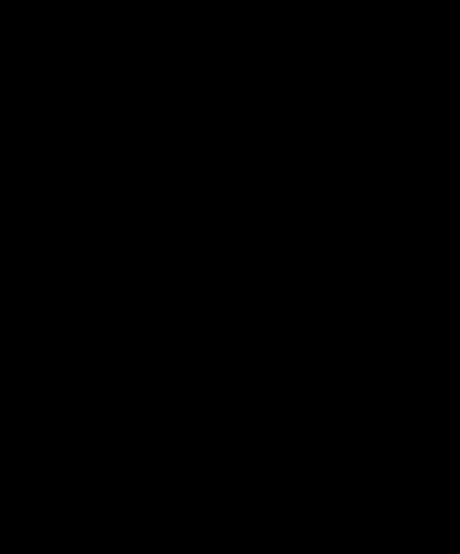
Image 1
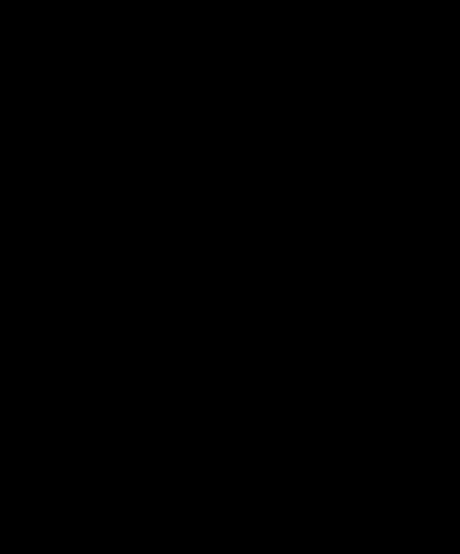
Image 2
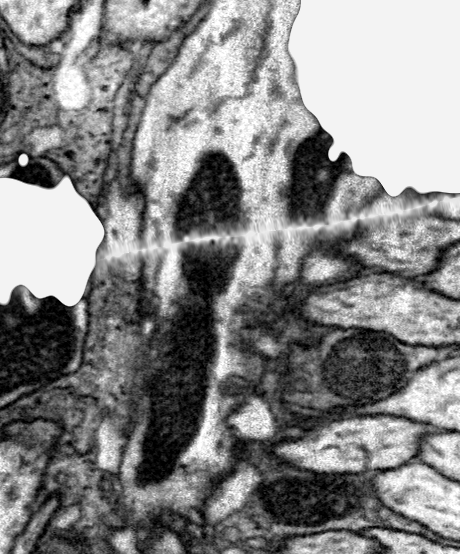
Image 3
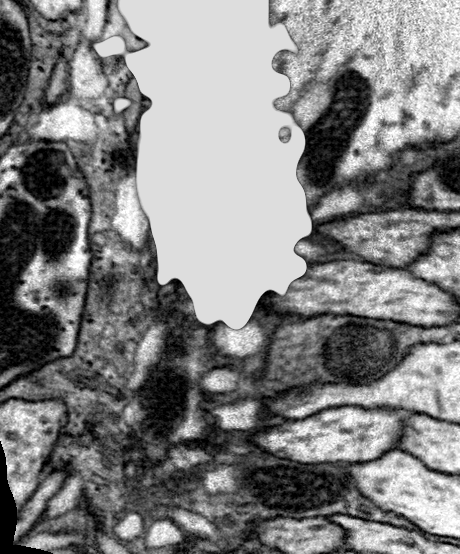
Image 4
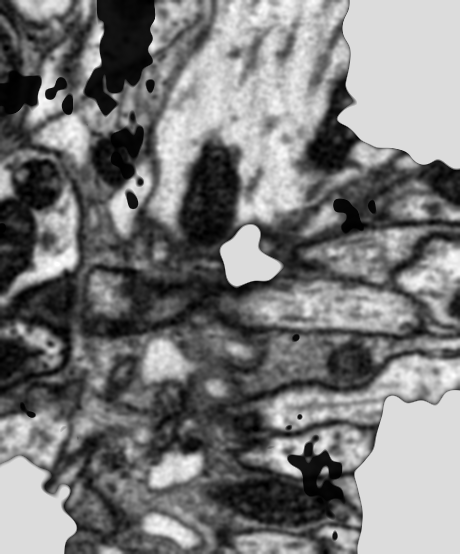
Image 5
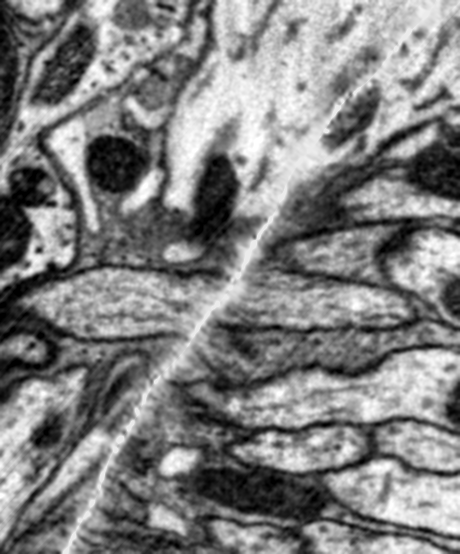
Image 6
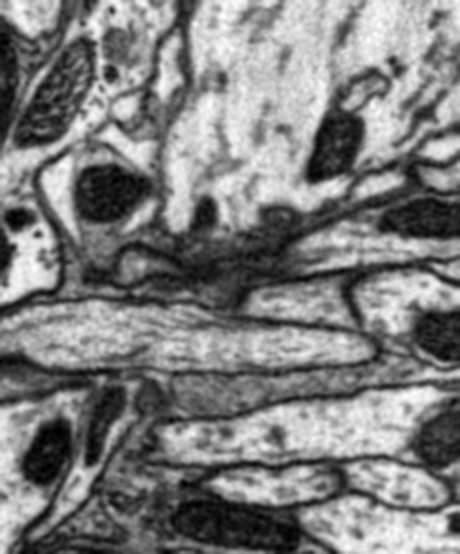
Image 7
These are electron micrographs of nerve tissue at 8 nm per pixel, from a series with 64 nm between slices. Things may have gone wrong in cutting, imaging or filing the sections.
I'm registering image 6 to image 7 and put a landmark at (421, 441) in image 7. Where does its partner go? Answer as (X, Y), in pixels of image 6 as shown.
(440, 403)

